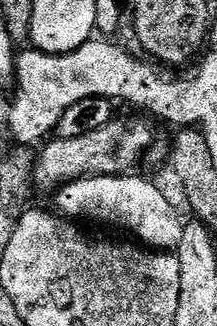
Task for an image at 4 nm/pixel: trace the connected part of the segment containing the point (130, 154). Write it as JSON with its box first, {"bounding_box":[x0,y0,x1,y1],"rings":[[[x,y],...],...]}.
{"bounding_box":[31,119,152,195],"rings":[[[113,119],[106,127],[90,131],[78,139],[56,137],[39,150],[33,169],[31,184],[48,195],[55,194],[61,185],[69,185],[83,177],[119,177],[133,172],[132,169],[144,157],[152,145],[152,129],[144,121],[120,121]]]}

